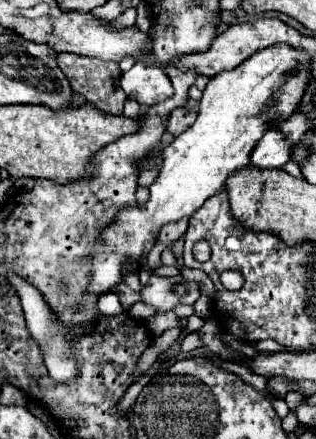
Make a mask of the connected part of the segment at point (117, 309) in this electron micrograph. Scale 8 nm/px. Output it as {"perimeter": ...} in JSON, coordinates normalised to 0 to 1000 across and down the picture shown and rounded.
{"perimeter":[[[339,665],[339,670],[326,670],[320,679],[313,679],[313,706],[307,706],[307,715],[320,720],[370,720],[370,715],[383,715],[389,711],[389,702],[383,702],[383,692],[377,692],[377,679],[358,670],[358,665]]]}

